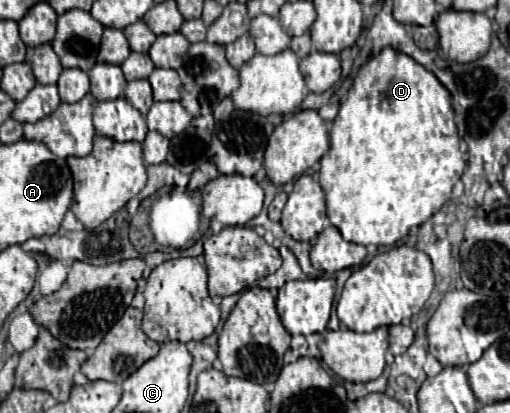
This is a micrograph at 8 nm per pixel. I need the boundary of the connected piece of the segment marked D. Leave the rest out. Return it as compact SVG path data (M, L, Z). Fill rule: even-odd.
M382 49L382 53L378 57L372 57L366 65L360 67L346 101L342 103L338 117L334 119L332 125L332 133L330 133L330 151L322 157L320 161L320 185L324 191L326 201L326 213L334 227L338 227L338 231L342 233L342 237L346 241L352 243L360 243L360 245L376 245L383 247L383 253L390 251L392 247L398 245L408 245L414 247L418 245L418 226L426 223L434 213L438 213L442 209L442 205L450 199L453 187L460 188L460 179L467 169L468 162L468 143L462 139L456 129L454 123L454 109L452 109L452 97L448 93L448 89L430 73L426 71L422 65L418 65L412 57L406 57L404 53L394 53L394 49Z

